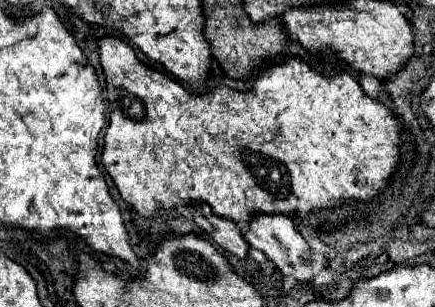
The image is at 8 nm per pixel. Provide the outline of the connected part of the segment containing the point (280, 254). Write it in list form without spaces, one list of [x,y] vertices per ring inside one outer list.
[[[254,213],[250,215],[250,223],[244,229],[244,239],[260,249],[268,259],[272,259],[278,269],[282,271],[282,275],[286,277],[294,277],[300,283],[312,283],[314,277],[328,265],[328,257],[322,253],[316,253],[308,247],[308,243],[304,241],[304,237],[294,229],[294,223],[290,217],[282,215],[282,213]]]

